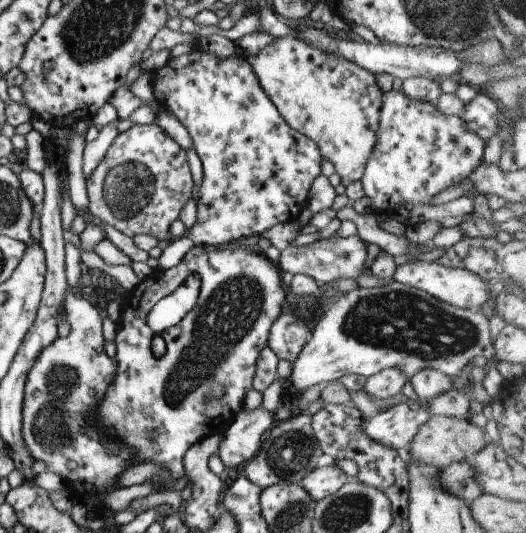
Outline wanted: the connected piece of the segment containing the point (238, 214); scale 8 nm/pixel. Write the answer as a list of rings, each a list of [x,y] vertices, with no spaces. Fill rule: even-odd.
[[[197,47],[189,51],[189,53],[185,53],[185,55],[169,58],[164,67],[152,72],[151,84],[155,101],[159,105],[162,105],[167,111],[171,111],[171,113],[187,127],[187,131],[189,131],[193,138],[194,150],[201,158],[203,166],[203,179],[199,187],[199,199],[197,201],[197,220],[193,227],[185,232],[185,235],[177,239],[172,239],[162,251],[158,259],[158,270],[162,271],[177,266],[192,246],[213,245],[213,247],[215,247],[215,245],[223,245],[223,243],[229,243],[230,241],[239,241],[239,239],[243,237],[259,236],[264,231],[267,231],[267,229],[271,229],[273,225],[277,225],[277,223],[285,224],[287,222],[299,220],[302,209],[310,202],[309,190],[311,189],[311,184],[317,179],[317,176],[321,174],[321,161],[323,161],[324,156],[322,155],[321,148],[315,143],[315,140],[307,139],[306,135],[292,128],[285,119],[283,119],[283,116],[277,111],[273,102],[265,95],[263,89],[261,89],[259,80],[255,77],[255,72],[244,58],[244,53],[237,51],[228,59],[217,59],[215,55],[211,55],[211,53],[200,50],[199,47]]]

